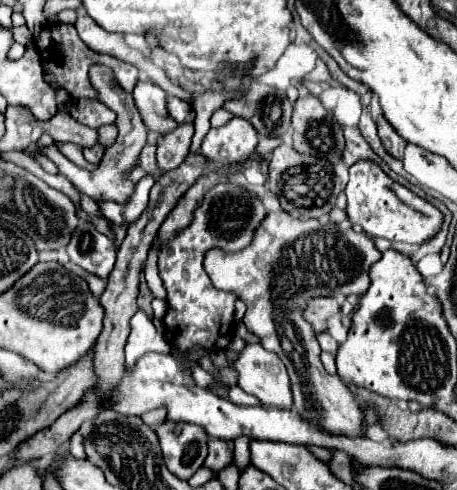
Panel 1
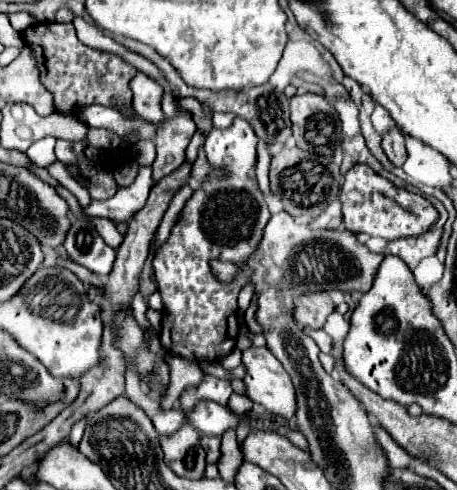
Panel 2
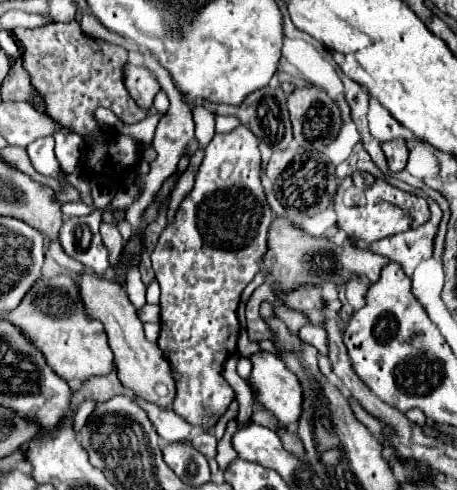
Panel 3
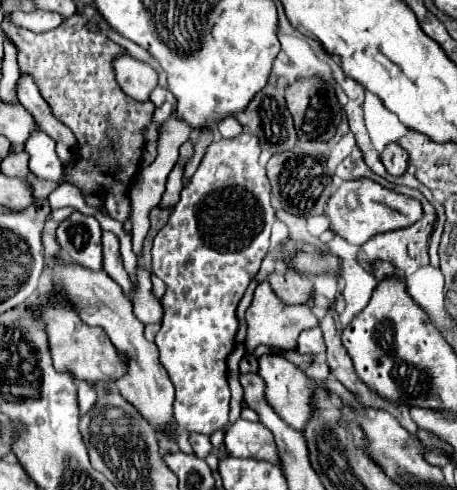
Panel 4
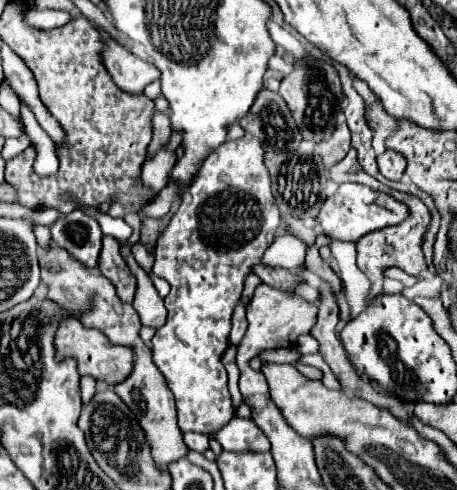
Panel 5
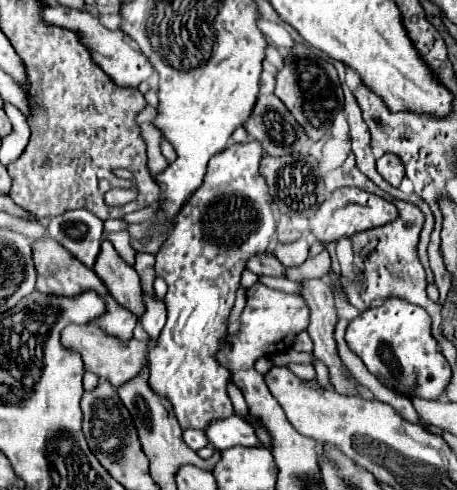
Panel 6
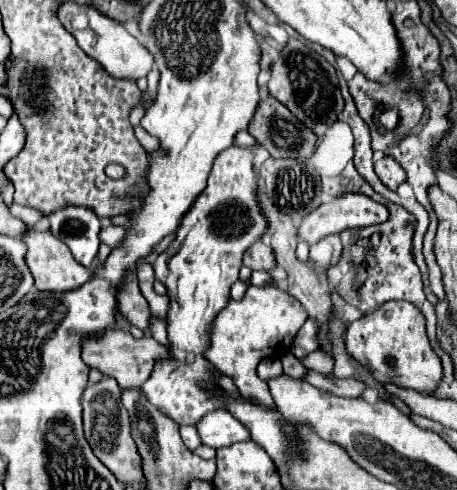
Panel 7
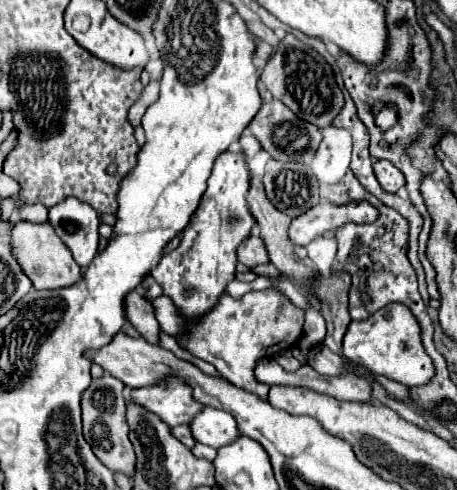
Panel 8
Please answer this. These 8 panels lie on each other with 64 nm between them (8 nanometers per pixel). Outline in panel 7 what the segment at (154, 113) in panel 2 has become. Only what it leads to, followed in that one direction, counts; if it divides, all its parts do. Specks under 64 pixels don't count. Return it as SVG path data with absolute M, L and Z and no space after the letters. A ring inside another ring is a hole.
M68 2L68 4L62 4L56 12L58 20L62 22L64 28L68 28L68 32L72 32L72 36L76 38L76 42L80 44L80 48L90 56L94 58L96 62L102 64L102 68L118 78L118 80L138 80L138 78L146 78L148 72L152 70L152 54L120 24L116 24L114 20L110 20L108 16L96 12L92 6L86 6L86 4L76 4L76 2ZM76 14L84 14L84 16L90 16L90 26L86 28L74 28L72 26L72 20Z

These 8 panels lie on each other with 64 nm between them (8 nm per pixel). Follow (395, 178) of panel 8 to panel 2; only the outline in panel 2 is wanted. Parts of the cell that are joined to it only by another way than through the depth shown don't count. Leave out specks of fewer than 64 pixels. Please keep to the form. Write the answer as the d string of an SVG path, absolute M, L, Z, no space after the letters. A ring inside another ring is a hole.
M396 128L388 130L382 136L382 148L386 152L386 156L392 160L392 164L402 166L406 160L406 148L404 148L404 134Z

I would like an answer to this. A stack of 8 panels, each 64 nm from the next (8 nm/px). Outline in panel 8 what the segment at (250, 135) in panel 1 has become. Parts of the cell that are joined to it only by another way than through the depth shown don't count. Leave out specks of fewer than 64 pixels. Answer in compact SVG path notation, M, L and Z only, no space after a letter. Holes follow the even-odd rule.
M226 150L216 158L208 178L208 190L204 192L192 220L182 230L178 248L162 256L160 264L150 272L150 276L162 286L164 294L174 300L178 314L186 320L186 324L198 322L202 316L206 316L220 302L228 282L236 280L238 246L256 226L256 218L246 202L248 190L250 170L244 152ZM170 374L156 384L130 390L130 400L158 414L170 426L190 424L204 408L204 404L194 400L192 386L176 374Z

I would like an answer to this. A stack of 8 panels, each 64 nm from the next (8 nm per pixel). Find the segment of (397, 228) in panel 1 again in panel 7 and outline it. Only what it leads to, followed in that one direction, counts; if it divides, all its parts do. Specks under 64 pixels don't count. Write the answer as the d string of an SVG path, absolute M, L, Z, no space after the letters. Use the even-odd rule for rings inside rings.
M346 192L346 194L340 194L336 196L334 200L326 202L326 204L320 204L314 212L310 212L302 226L298 228L298 238L308 242L308 244L314 244L330 234L340 234L344 230L352 230L352 228L366 228L366 226L374 226L374 224L382 224L384 220L388 220L390 212L384 204L364 196L364 194L354 194L354 192Z

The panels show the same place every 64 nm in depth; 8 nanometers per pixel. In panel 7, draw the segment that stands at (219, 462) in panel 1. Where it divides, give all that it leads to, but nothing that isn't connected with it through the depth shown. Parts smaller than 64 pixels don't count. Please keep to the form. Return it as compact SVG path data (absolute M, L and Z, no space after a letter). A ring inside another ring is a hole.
M180 426L180 436L182 436L184 444L186 444L190 450L196 450L196 448L202 444L202 440L200 440L200 436L198 436L198 430L196 430L194 426Z

